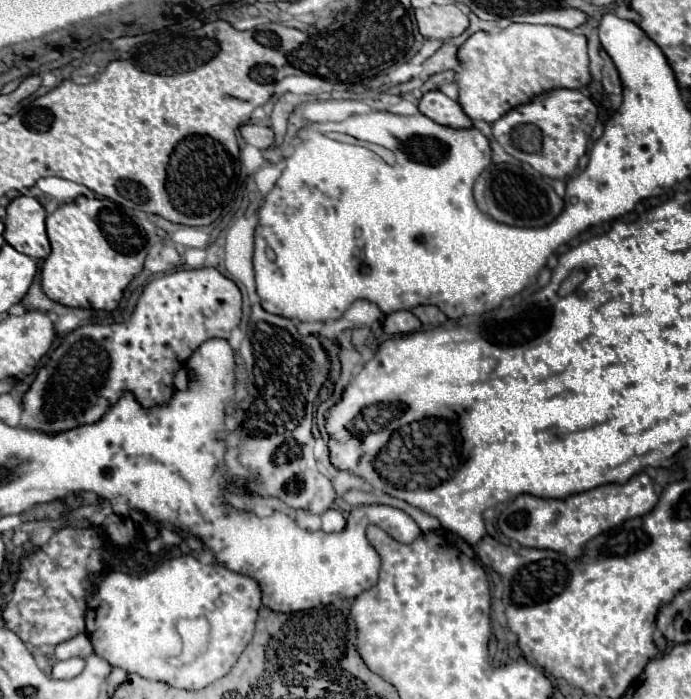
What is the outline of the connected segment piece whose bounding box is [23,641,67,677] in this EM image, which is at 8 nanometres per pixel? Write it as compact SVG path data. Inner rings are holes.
M23 641L23 643L25 643L25 647L29 649L29 653L33 655L37 667L39 667L47 677L51 677L51 673L53 673L53 665L55 665L57 661L67 661L67 659L55 659L55 647L57 647L57 645L39 645L39 647L35 647L33 643L27 643L27 641Z

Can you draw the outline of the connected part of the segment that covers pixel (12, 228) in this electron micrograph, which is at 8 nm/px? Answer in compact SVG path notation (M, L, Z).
M15 197L7 205L3 231L5 241L19 253L35 259L45 259L51 253L45 233L45 215L47 211L35 197Z

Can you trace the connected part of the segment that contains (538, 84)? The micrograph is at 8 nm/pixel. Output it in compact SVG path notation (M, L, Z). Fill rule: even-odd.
M511 23L509 27L489 33L477 31L473 33L457 51L457 61L461 71L455 75L455 83L459 89L459 105L473 121L495 123L509 109L527 103L539 93L551 89L581 89L591 81L589 75L589 57L587 57L587 39L585 35L573 33L569 29L561 29L555 25L531 25L531 23Z

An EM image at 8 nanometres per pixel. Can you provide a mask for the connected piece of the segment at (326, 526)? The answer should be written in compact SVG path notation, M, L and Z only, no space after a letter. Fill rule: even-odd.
M329 509L327 513L321 515L321 521L323 521L323 531L343 531L345 527L345 515L337 509Z

